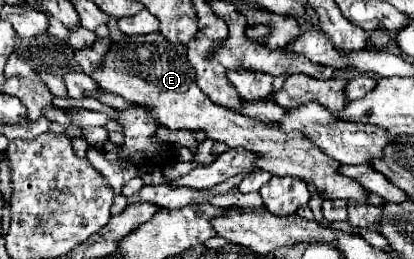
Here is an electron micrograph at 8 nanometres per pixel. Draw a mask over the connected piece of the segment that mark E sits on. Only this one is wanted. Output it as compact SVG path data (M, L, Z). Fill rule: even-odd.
M160 33L150 35L124 35L120 41L112 43L102 63L92 73L96 85L104 91L112 91L130 103L146 103L152 107L154 115L166 129L190 129L204 131L210 139L222 141L232 149L246 149L254 153L256 169L268 171L272 175L290 175L302 181L312 181L318 189L326 191L328 199L360 201L366 203L366 191L354 179L338 175L338 163L326 153L318 151L314 143L306 141L302 133L284 133L276 123L266 123L254 117L240 115L232 109L216 105L202 93L194 79L194 67L186 59L186 45L168 43Z

